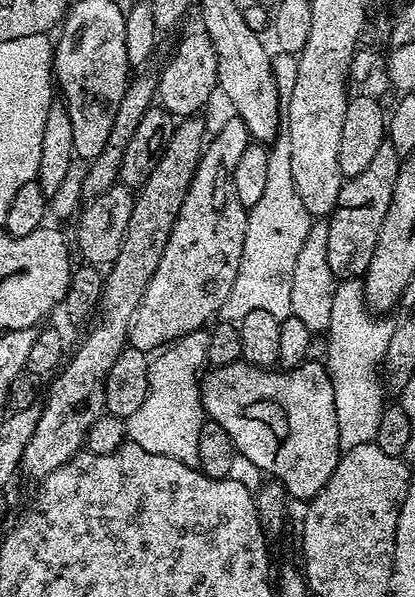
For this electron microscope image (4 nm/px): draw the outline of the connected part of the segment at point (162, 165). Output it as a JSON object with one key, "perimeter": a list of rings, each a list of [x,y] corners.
{"perimeter":[[[183,118],[176,123],[173,138],[169,138],[169,146],[165,150],[165,154],[161,154],[161,162],[157,162],[153,174],[149,174],[143,187],[138,189],[133,214],[129,217],[129,230],[125,230],[125,242],[121,242],[121,254],[117,254],[117,258],[114,264],[110,265],[103,282],[103,293],[97,309],[99,324],[92,323],[90,325],[92,328],[88,330],[87,337],[76,346],[72,356],[70,353],[66,357],[65,363],[58,369],[54,379],[50,381],[52,384],[48,388],[46,385],[40,418],[36,430],[33,431],[32,440],[25,447],[21,465],[22,471],[27,471],[35,479],[35,482],[42,481],[44,477],[53,474],[53,470],[57,470],[62,464],[69,462],[74,456],[78,456],[80,452],[84,451],[88,432],[97,422],[97,418],[101,418],[105,414],[107,375],[109,370],[113,370],[113,362],[117,362],[123,349],[128,347],[129,322],[133,318],[137,306],[143,300],[145,290],[161,262],[161,254],[165,254],[165,242],[169,242],[173,222],[177,222],[177,214],[181,214],[181,202],[185,202],[185,194],[193,182],[193,174],[197,170],[199,159],[203,157],[205,137],[208,132],[206,122],[199,119],[203,118]]]}

